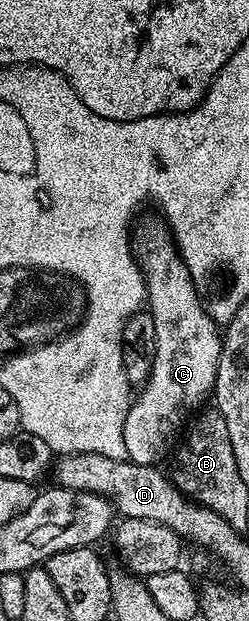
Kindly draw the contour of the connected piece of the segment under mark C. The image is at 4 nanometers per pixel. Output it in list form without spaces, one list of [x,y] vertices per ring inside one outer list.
[[[140,219],[133,228],[133,251],[140,268],[143,269],[143,280],[147,284],[147,310],[151,313],[156,327],[157,346],[155,347],[153,366],[150,376],[138,391],[136,398],[127,409],[125,429],[122,438],[125,450],[132,464],[149,465],[154,467],[174,451],[182,430],[188,420],[203,405],[206,396],[214,391],[217,366],[220,360],[222,337],[217,332],[218,325],[211,314],[202,306],[199,296],[195,293],[196,281],[191,279],[185,262],[179,256],[179,249],[175,247],[175,239],[171,236],[171,229],[162,219]]]

